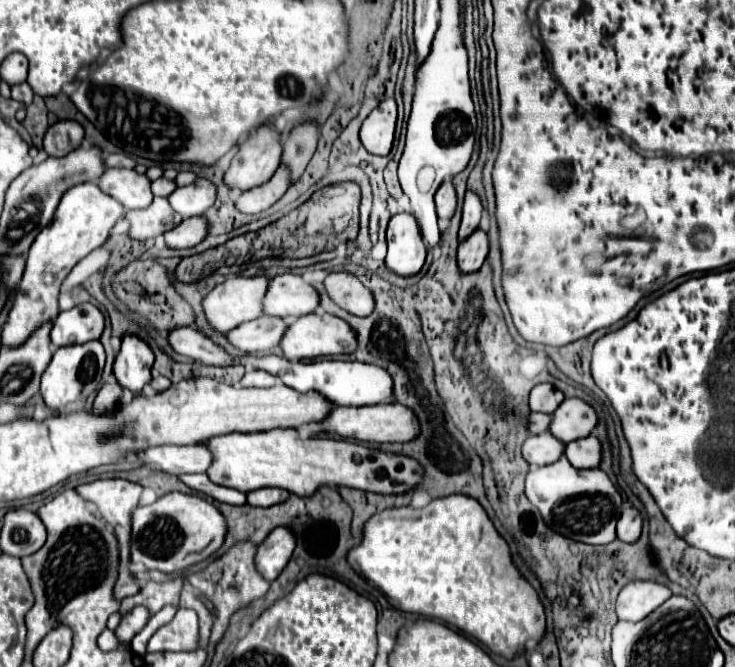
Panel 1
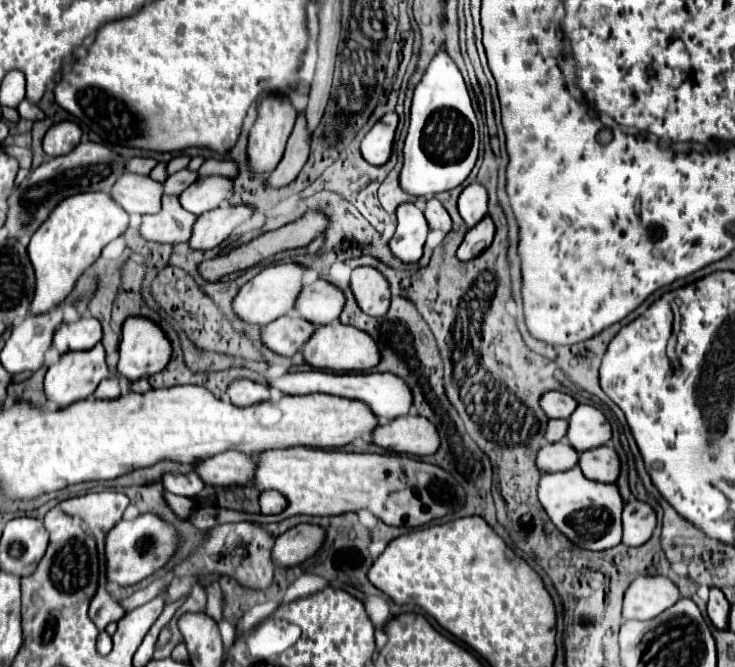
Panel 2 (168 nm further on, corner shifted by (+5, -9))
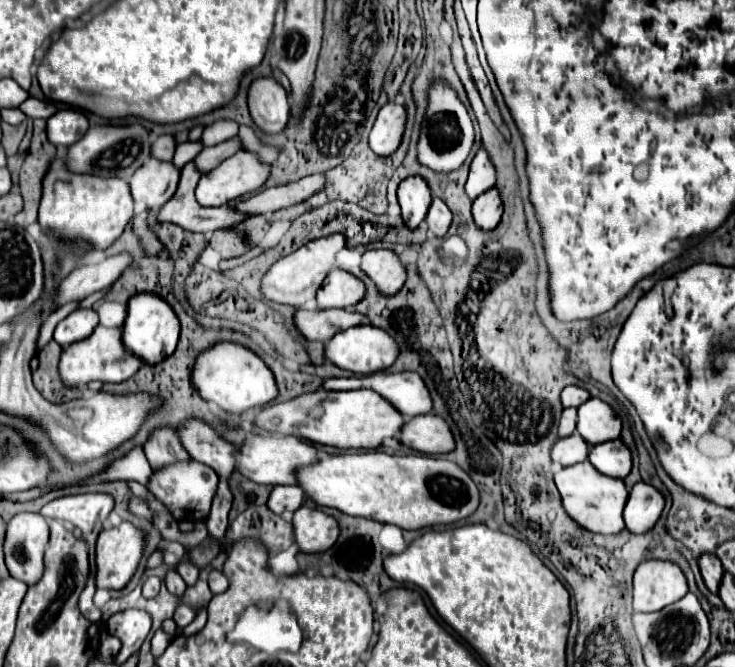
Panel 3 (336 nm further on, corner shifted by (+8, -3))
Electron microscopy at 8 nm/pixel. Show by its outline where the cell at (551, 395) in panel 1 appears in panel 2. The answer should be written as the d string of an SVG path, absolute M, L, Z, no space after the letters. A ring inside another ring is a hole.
M548 391L546 395L542 395L540 405L550 419L568 419L574 413L574 409L578 407L578 401L568 393Z

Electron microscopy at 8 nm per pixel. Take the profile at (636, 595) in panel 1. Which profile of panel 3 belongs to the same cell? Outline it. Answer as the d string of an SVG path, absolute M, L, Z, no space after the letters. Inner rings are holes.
M643 561L633 577L633 609L651 613L675 603L687 593L683 571L669 561Z

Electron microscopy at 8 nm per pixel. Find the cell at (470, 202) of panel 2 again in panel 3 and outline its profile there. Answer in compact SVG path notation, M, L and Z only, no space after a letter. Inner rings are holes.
M481 147L475 155L475 159L471 161L471 169L469 169L469 177L465 183L465 193L471 201L475 201L481 193L489 191L495 187L495 167L491 165L487 151Z

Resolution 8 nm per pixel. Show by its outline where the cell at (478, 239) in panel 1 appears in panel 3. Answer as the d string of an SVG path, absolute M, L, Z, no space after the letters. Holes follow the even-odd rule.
M489 189L473 201L473 221L481 231L491 231L501 221L503 205L497 189Z

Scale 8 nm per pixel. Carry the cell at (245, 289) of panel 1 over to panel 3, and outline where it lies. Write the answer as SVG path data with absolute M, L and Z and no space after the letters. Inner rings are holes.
M329 235L323 239L315 239L301 249L293 251L291 255L279 259L271 265L271 269L261 279L261 295L265 301L291 305L291 307L303 307L307 301L315 297L315 291L319 289L323 277L333 269L335 255L345 247L343 235Z

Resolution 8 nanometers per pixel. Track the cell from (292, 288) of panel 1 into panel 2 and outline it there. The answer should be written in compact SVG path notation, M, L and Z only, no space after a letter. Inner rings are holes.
M318 279L312 285L304 287L296 301L296 309L300 311L300 315L314 325L328 325L336 321L344 305L344 291L324 279Z

